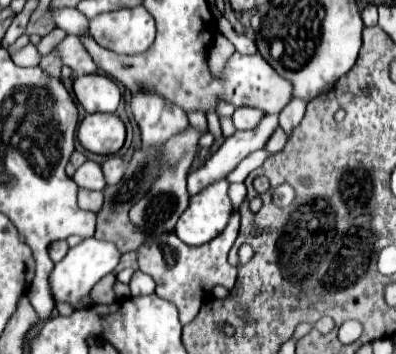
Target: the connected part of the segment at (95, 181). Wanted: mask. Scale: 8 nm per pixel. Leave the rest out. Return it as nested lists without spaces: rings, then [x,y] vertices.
[[[85,161],[73,175],[73,181],[83,187],[83,189],[91,189],[91,191],[99,191],[105,187],[105,179],[101,173],[101,167],[95,161]]]

